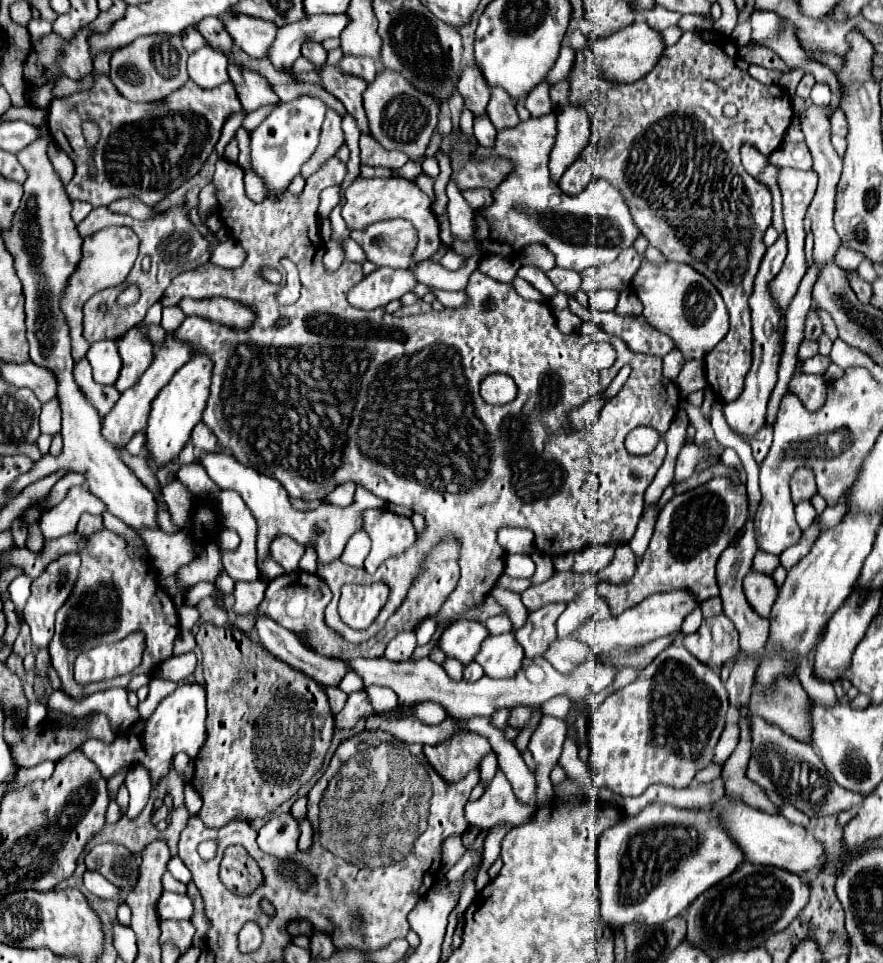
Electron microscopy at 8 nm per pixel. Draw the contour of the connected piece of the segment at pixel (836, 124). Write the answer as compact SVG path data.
M838 109L838 111L836 111L832 117L830 117L830 129L832 129L832 133L846 137L846 133L848 133L848 125L846 125L844 113L842 113L840 109Z

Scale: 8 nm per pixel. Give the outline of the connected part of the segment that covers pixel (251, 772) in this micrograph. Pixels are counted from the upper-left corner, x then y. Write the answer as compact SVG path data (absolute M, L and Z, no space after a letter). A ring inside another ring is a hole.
M200 623L200 631L196 633L196 643L200 645L202 649L202 665L204 665L204 679L206 679L206 693L208 693L208 723L206 723L206 731L208 731L208 737L206 737L206 743L204 747L200 749L196 761L194 761L194 777L192 777L192 787L200 793L204 805L202 809L198 811L198 817L202 819L202 823L206 827L224 827L228 825L230 821L254 821L254 819L260 819L260 817L266 817L268 813L276 811L276 807L280 807L284 801L288 801L290 797L294 797L298 793L298 789L312 777L316 775L320 769L322 769L322 763L324 763L324 757L326 757L326 751L332 743L332 735L334 735L334 715L330 713L330 705L328 705L328 697L326 693L322 691L322 687L308 675L304 675L302 671L294 671L290 665L286 663L280 663L280 659L276 659L272 653L268 653L260 641L258 641L258 635L252 633L252 635L244 635L240 629L232 627L232 625L224 625L224 627L218 627L214 623ZM240 667L252 667L252 675L248 675L248 683L244 683L244 687L236 687L234 683L234 677L236 677L236 671L240 671Z

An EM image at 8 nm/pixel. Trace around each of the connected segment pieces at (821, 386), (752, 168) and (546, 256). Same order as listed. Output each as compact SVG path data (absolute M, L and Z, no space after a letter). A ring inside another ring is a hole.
M822 375L792 377L788 389L794 391L802 399L802 403L812 411L822 407L824 399L826 399L826 379Z
M742 147L742 165L752 177L758 177L764 167L768 167L768 157L756 151L754 147Z
M528 245L524 251L522 251L522 259L520 259L524 265L534 265L538 269L542 269L544 273L548 273L550 269L556 267L556 259L554 255L544 247L544 245Z

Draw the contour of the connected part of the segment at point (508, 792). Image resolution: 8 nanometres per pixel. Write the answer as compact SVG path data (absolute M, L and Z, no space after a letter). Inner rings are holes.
M502 769L496 771L490 787L478 801L470 801L464 807L464 817L470 825L478 829L490 829L496 823L508 821L512 825L520 825L530 821L534 815L534 807L522 805L512 791L512 785Z

